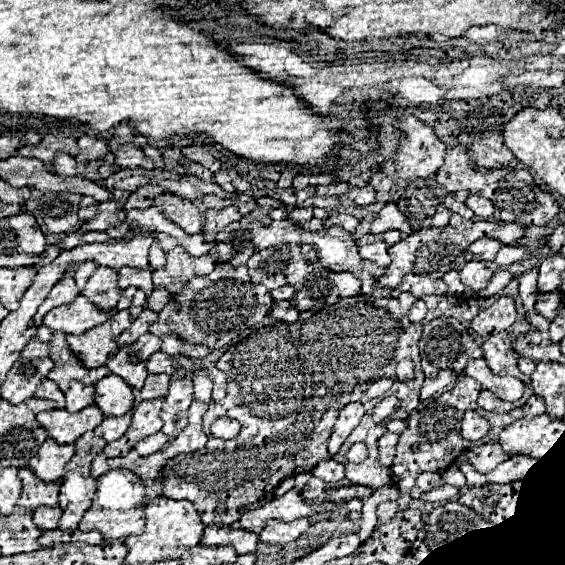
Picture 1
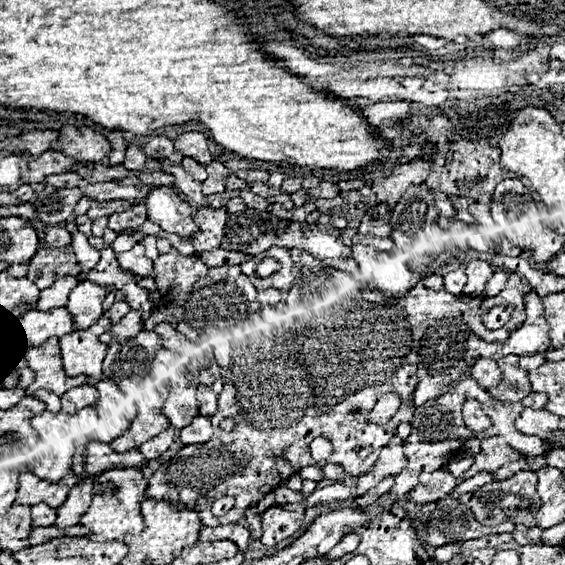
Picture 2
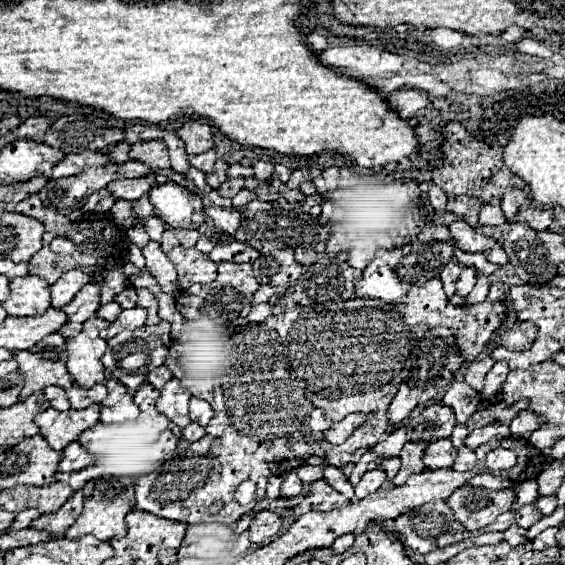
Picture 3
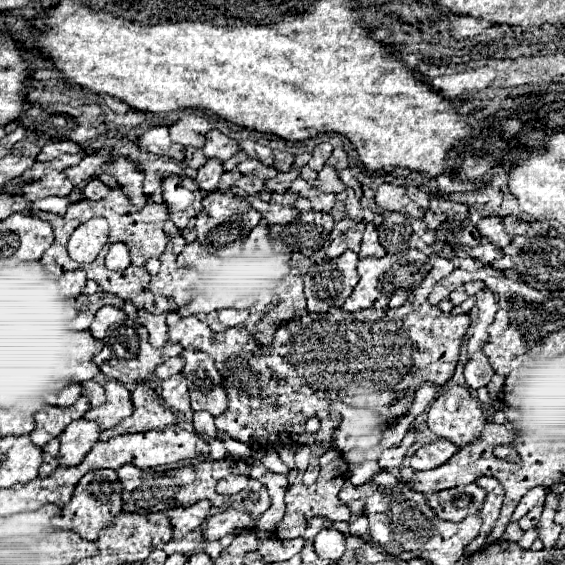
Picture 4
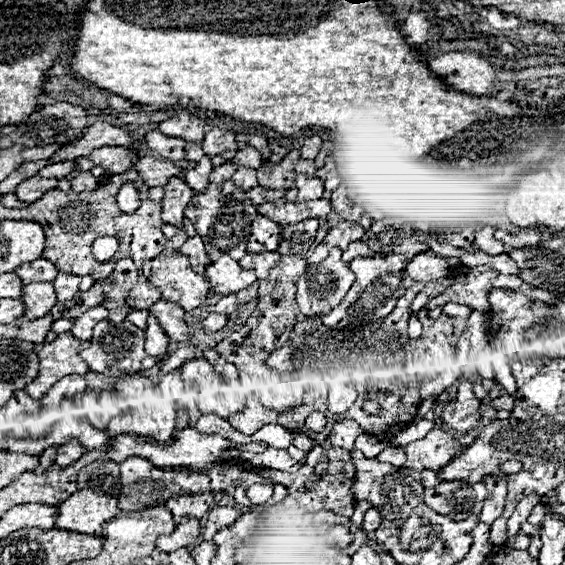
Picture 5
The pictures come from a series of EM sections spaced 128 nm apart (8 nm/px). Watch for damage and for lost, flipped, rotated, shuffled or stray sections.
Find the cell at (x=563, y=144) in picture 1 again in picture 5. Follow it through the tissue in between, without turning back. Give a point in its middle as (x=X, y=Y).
(x=551, y=198)

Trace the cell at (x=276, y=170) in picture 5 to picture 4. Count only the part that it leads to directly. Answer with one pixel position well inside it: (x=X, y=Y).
(x=280, y=185)

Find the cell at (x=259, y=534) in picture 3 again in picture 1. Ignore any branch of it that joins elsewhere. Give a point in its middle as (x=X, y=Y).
(x=277, y=532)

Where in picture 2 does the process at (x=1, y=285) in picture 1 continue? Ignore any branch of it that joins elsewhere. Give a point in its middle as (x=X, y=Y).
(x=11, y=293)

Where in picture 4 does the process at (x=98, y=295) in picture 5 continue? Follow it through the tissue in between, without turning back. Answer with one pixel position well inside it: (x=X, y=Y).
(x=85, y=303)

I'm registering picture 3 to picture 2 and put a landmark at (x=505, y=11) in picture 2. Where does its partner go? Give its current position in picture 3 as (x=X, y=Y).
(x=511, y=8)

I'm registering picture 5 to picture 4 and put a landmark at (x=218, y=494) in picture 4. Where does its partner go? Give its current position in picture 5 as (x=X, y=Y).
(x=225, y=492)

